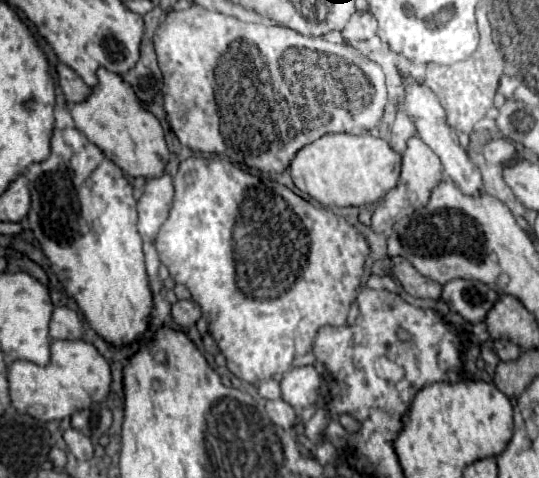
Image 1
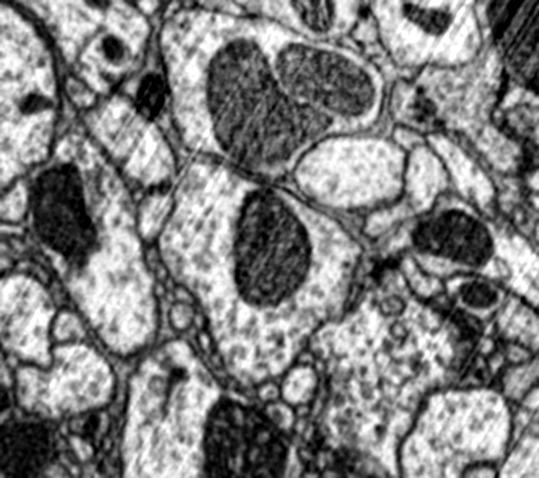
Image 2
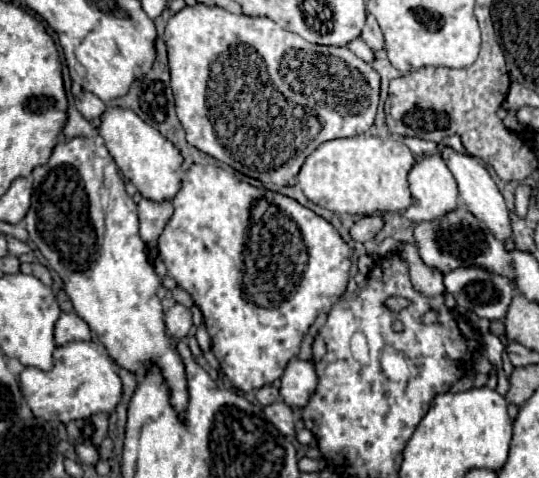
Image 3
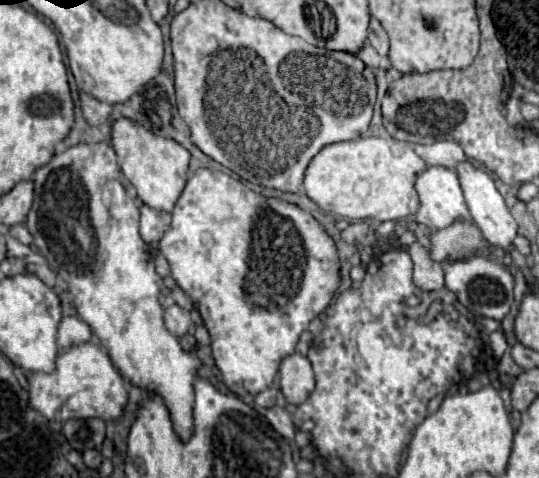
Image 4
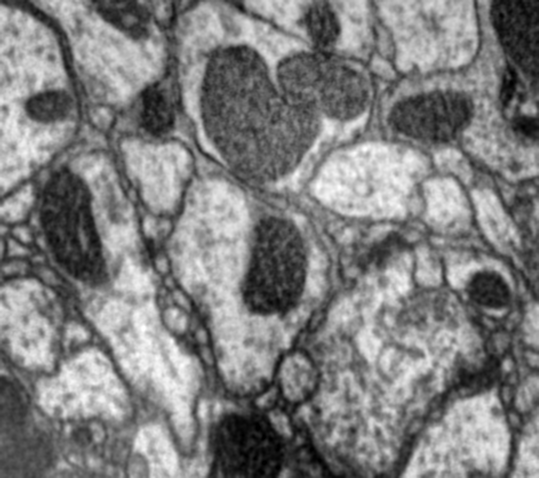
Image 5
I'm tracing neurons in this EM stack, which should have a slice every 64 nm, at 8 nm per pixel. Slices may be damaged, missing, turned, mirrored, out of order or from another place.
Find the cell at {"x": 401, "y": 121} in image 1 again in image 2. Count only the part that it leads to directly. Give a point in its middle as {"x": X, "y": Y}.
{"x": 405, "y": 137}

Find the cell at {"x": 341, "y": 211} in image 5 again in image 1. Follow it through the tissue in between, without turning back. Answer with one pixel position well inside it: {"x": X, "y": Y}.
{"x": 338, "y": 170}

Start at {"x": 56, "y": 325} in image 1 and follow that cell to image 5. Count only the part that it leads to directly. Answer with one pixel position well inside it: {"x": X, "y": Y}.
{"x": 76, "y": 335}

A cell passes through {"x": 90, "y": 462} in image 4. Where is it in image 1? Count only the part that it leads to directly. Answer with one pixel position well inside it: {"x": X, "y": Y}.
{"x": 83, "y": 449}

